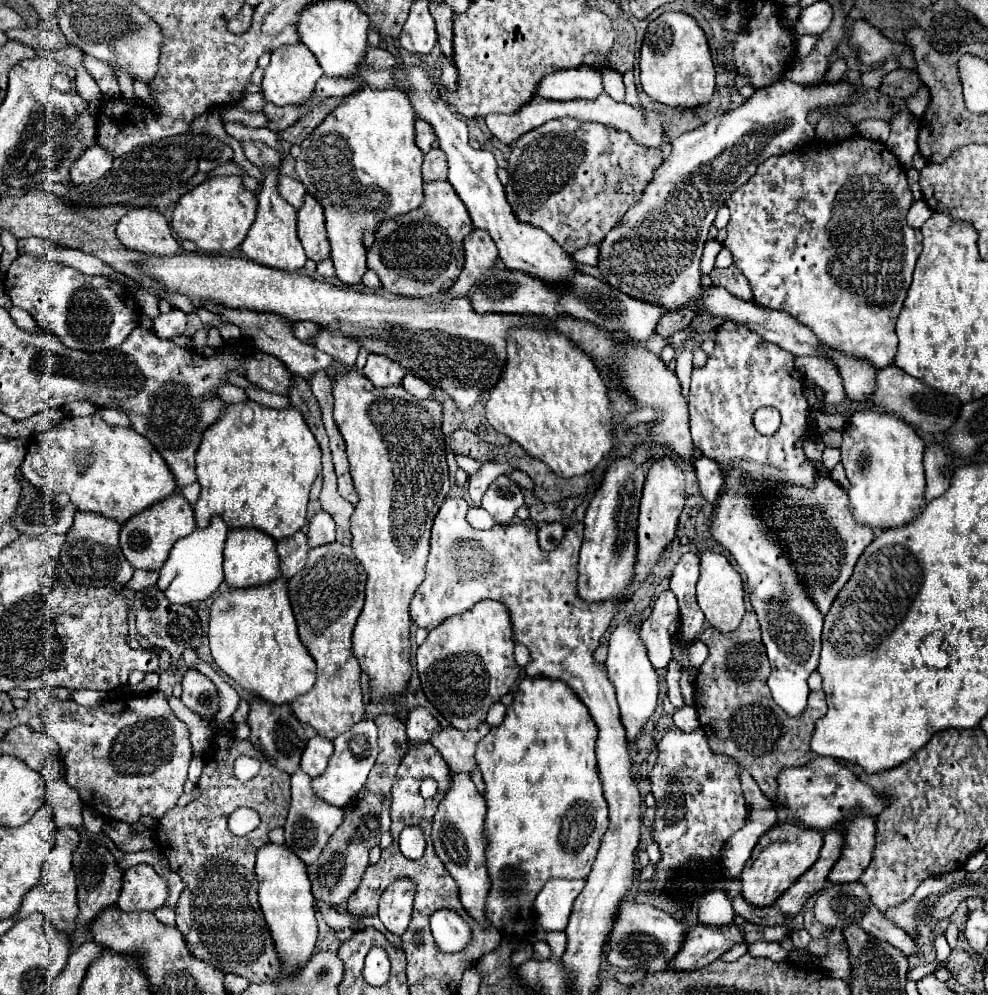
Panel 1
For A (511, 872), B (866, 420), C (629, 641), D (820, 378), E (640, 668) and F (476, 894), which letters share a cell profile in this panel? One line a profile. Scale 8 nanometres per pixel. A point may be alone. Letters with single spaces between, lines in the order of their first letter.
A
B
C E
D
F

